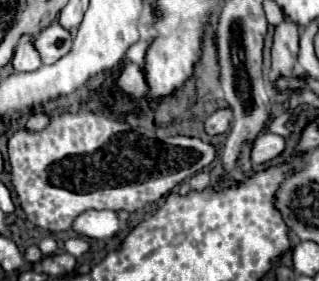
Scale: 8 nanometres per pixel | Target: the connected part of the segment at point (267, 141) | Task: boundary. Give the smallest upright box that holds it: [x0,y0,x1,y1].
[251,132,285,164]

